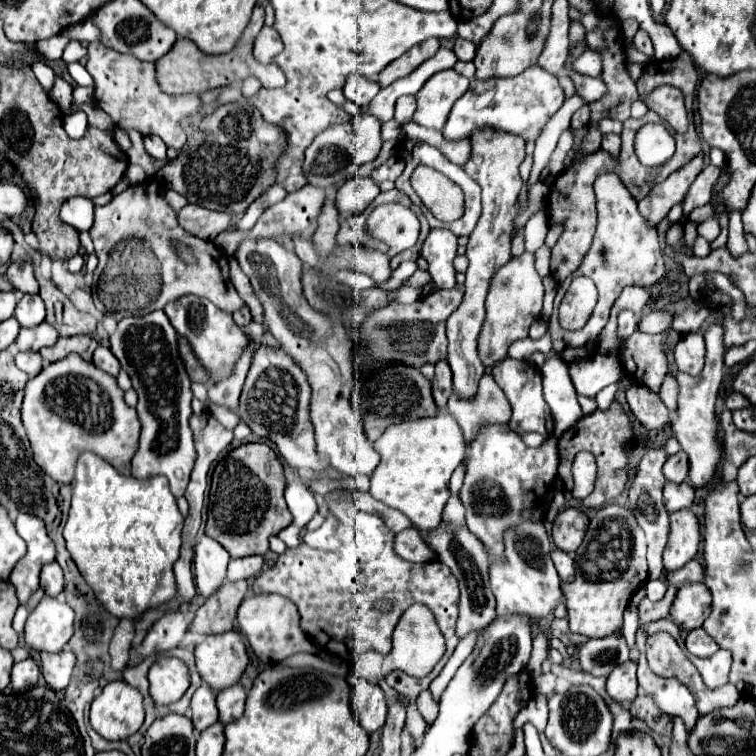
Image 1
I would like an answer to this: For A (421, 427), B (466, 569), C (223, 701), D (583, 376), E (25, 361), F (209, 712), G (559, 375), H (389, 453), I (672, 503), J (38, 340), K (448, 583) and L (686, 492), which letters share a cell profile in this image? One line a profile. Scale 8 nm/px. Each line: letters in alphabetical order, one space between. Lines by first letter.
A H
B
C
D
E
F
G
I L
J
K

